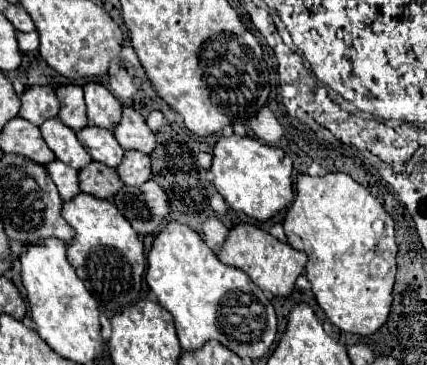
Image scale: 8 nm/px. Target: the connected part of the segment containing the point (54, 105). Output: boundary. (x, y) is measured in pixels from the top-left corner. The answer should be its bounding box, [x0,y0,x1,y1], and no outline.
[19,85,59,125]

